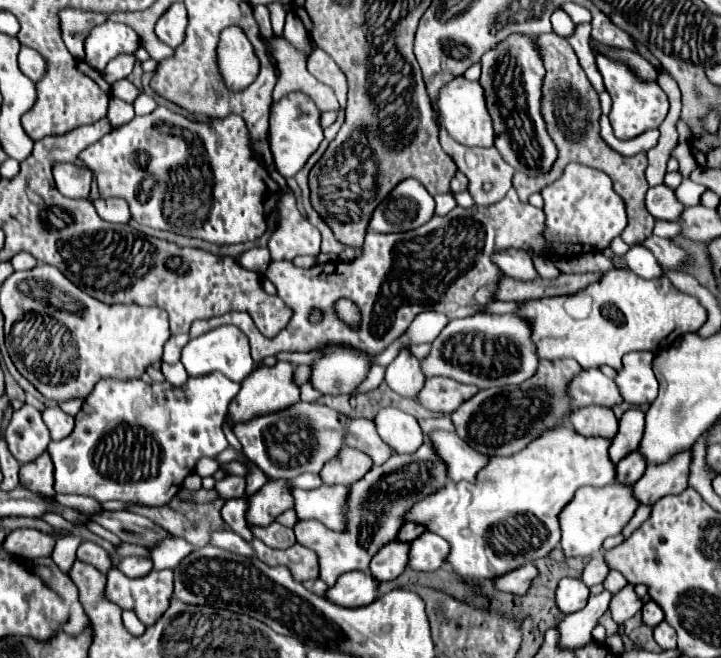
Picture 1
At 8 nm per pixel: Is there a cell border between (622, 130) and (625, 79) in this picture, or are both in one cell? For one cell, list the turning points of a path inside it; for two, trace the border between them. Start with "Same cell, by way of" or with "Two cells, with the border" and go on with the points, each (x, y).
Same cell, by way of (622, 98)

